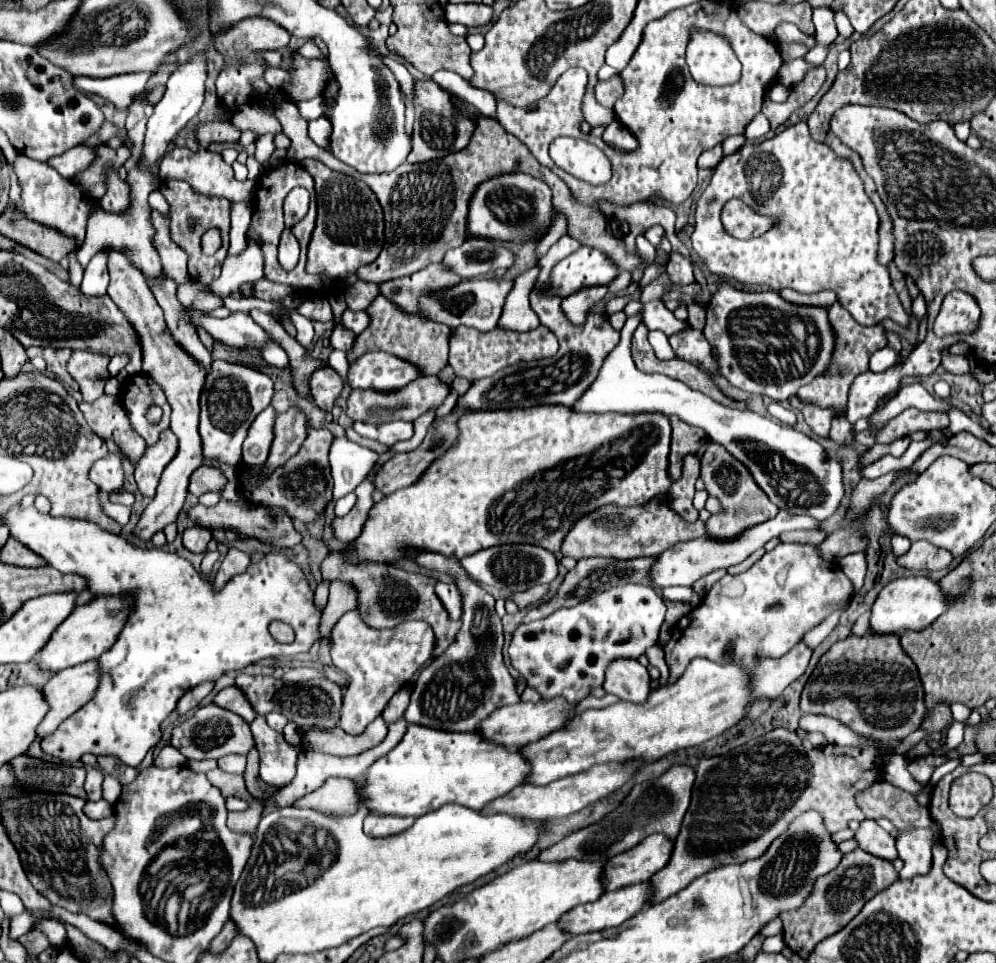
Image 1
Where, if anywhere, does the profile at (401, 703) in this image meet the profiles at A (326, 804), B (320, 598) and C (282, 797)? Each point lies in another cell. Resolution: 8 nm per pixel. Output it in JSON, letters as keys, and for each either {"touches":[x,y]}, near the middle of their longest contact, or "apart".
{"A":"apart","B":"apart","C":{"touches":[395,721]}}

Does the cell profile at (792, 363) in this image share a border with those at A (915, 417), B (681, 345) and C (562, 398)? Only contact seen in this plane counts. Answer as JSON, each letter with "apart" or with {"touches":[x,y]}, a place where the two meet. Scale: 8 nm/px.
{"A":"apart","B":{"touches":[706,339]},"C":"apart"}

